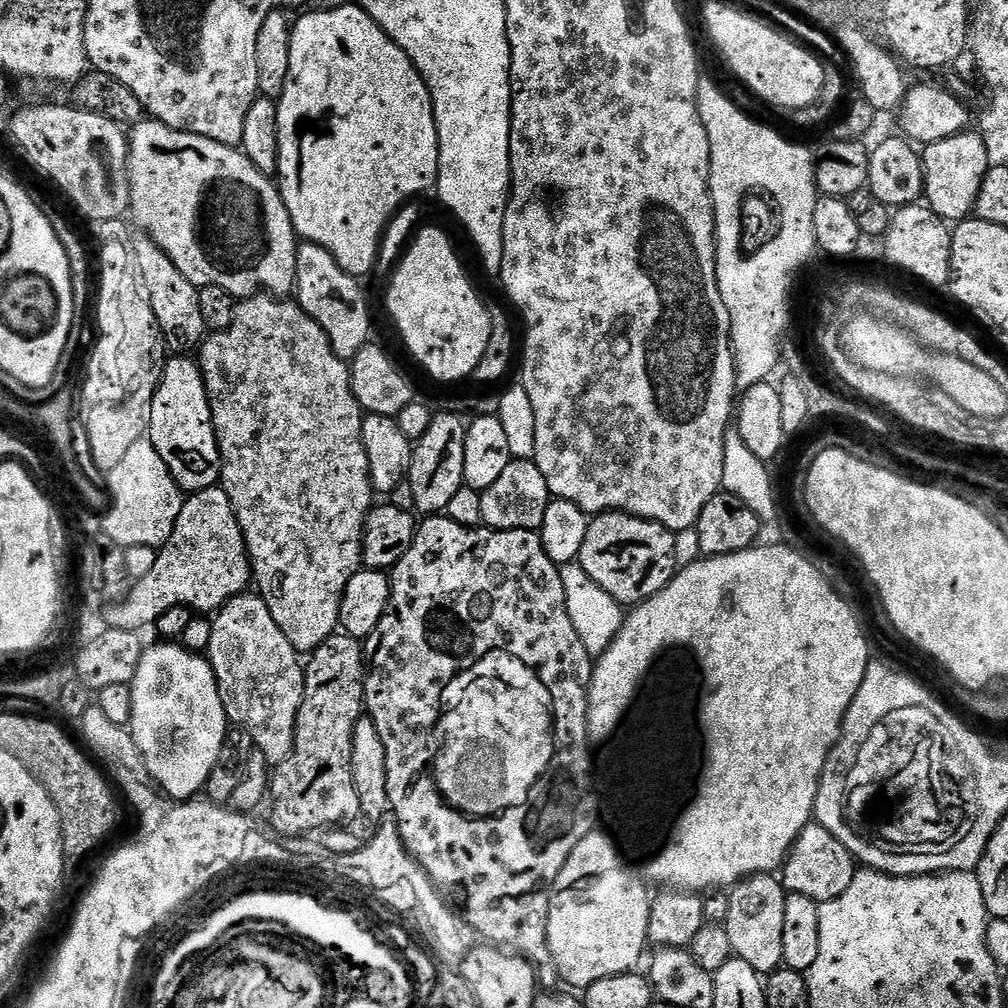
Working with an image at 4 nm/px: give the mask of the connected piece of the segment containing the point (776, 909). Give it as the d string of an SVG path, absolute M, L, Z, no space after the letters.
M772 874L749 876L735 885L727 898L728 913L723 925L726 934L730 934L733 957L758 973L776 972L784 962L782 922L786 922L786 893L783 883Z

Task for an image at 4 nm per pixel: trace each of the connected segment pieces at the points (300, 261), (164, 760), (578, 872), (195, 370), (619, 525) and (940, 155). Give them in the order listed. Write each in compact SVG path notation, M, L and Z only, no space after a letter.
M301 243L296 250L295 303L310 314L326 334L334 354L345 362L350 362L369 343L372 332L372 316L368 313L368 300L360 289L361 281L351 276L326 250L317 244Z
M176 642L157 643L153 648L145 647L138 674L132 679L134 710L130 731L138 750L142 750L149 777L160 783L159 791L165 797L173 796L173 801L187 802L207 785L210 770L214 770L218 754L222 754L230 721L207 659Z
M593 830L574 846L574 854L566 858L562 874L552 887L550 914L548 915L548 945L552 961L556 964L559 979L569 984L569 989L586 990L594 982L611 976L631 973L648 944L650 922L650 892L644 889L645 881L632 873L632 868L620 857L616 844L601 830Z
M180 354L172 358L176 360L169 359L165 363L160 385L152 399L146 436L169 467L177 486L191 494L217 487L220 478L220 451L200 365L195 359L187 360L186 357Z
M602 512L588 521L586 542L582 542L579 566L621 606L635 606L657 596L676 575L677 533L653 520L631 516L629 512Z
M965 130L950 138L942 138L923 149L922 159L924 162L923 199L927 207L945 222L969 219L978 202L978 190L982 190L982 182L990 167L986 142L981 133L976 130Z

